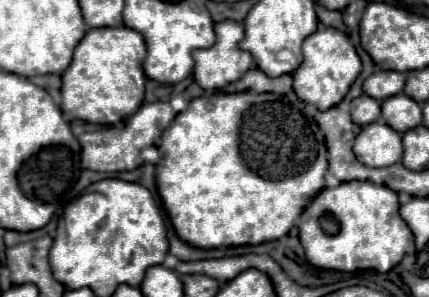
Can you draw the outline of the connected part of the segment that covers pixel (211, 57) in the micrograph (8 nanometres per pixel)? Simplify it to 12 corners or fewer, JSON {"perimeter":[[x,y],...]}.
{"perimeter":[[242,24],[214,26],[216,44],[194,50],[194,80],[216,92],[240,80],[254,58],[238,48]]}

